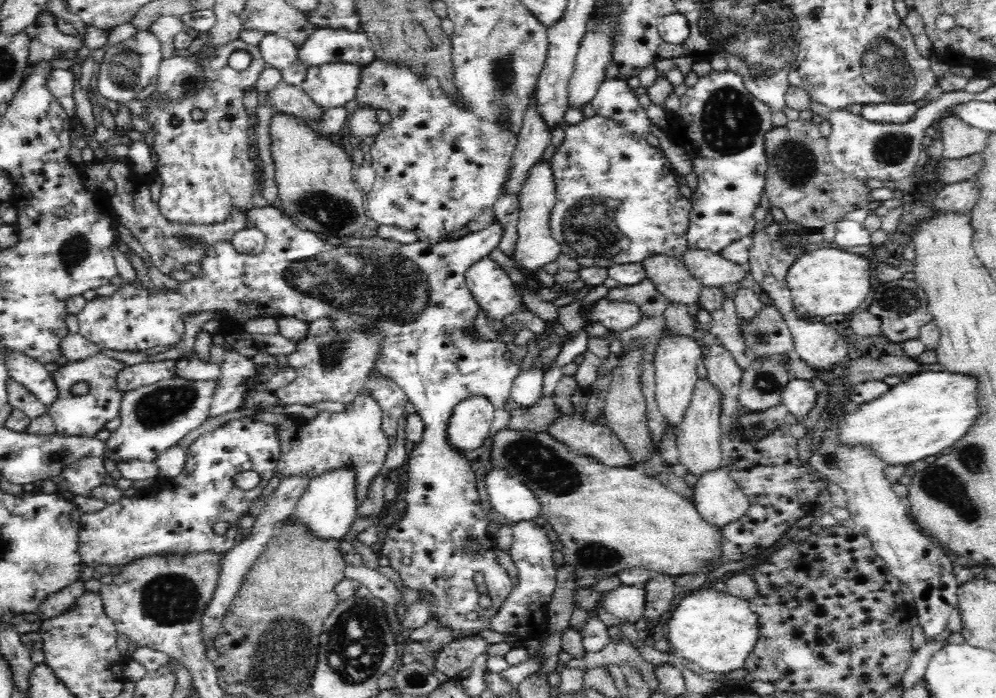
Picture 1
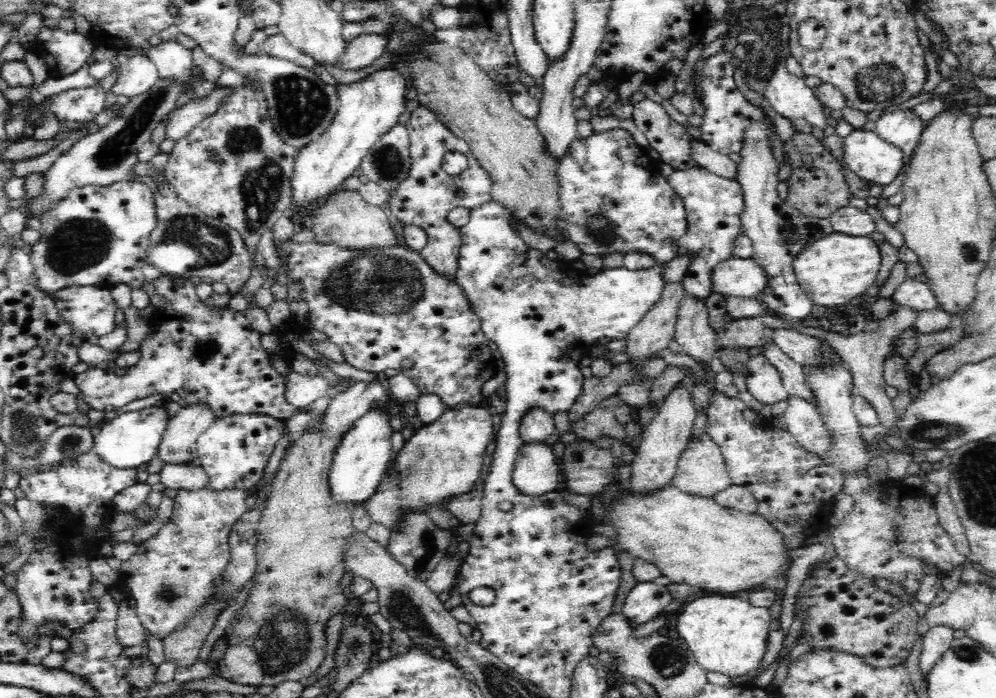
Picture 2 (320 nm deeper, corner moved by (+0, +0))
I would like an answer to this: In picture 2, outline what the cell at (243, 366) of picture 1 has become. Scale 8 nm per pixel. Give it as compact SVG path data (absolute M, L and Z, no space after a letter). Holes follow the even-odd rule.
M205 404L181 407L167 422L158 458L166 464L190 464L199 457L198 438L215 420L215 414Z

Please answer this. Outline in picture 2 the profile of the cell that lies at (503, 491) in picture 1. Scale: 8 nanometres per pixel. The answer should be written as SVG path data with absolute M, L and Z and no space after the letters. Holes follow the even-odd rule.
M552 440L545 444L523 444L511 474L515 490L536 497L556 491L560 470L553 449Z

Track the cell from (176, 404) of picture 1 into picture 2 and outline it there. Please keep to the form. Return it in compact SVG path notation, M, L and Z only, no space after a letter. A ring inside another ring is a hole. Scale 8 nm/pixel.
M164 404L122 413L112 420L106 420L102 425L102 430L94 440L93 451L114 469L136 469L148 464L158 454L169 418Z

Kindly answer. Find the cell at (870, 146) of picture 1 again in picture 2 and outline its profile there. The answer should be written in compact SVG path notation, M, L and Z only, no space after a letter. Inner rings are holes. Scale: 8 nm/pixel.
M870 125L852 130L844 140L845 166L864 180L884 187L898 176L904 166L901 149L882 140Z

